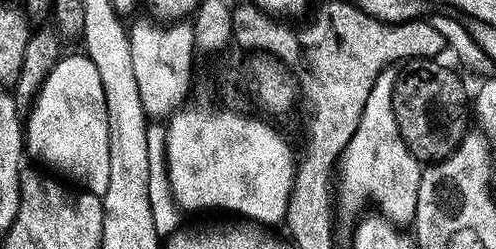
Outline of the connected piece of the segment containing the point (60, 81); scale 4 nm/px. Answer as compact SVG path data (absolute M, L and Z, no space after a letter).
M82 52L59 57L44 84L39 86L30 108L30 118L28 114L24 122L25 153L59 170L63 179L79 182L74 184L85 193L101 196L108 192L108 108L104 104L104 84L100 82L96 64Z

